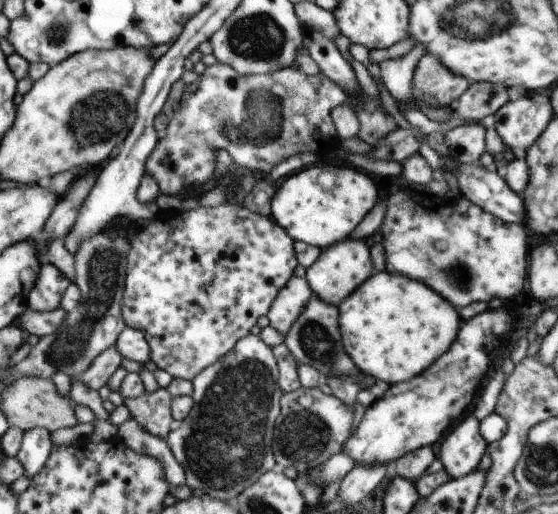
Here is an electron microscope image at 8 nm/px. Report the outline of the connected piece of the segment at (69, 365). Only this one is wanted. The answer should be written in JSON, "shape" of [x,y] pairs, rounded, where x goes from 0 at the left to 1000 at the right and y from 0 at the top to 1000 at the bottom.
{"shape":[[[206,426],[177,455],[154,467],[134,498],[134,553],[147,572],[145,588],[118,611],[115,628],[95,650],[72,656],[54,689],[29,710],[32,728],[41,733],[93,737],[102,726],[118,733],[143,733],[168,700],[199,677],[226,634],[217,611],[224,556],[226,502],[231,490],[231,463],[226,453],[208,465],[194,463],[192,449],[204,438]]]}

